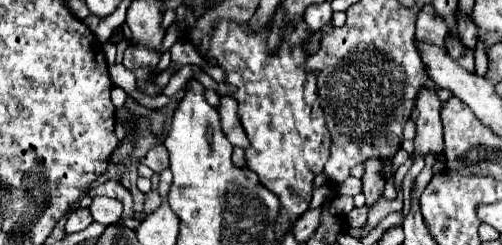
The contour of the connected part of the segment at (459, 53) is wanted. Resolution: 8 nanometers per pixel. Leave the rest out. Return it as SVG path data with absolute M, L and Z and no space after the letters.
M445 38L445 46L447 46L447 52L449 56L459 64L463 66L465 70L469 72L475 72L475 60L473 60L473 50L467 48L465 44L461 44L459 40L453 40L453 38Z

